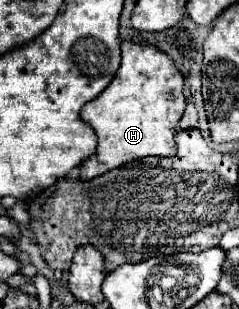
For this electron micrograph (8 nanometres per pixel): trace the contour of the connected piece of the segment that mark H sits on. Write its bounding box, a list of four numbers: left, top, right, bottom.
[82,41,186,179]

